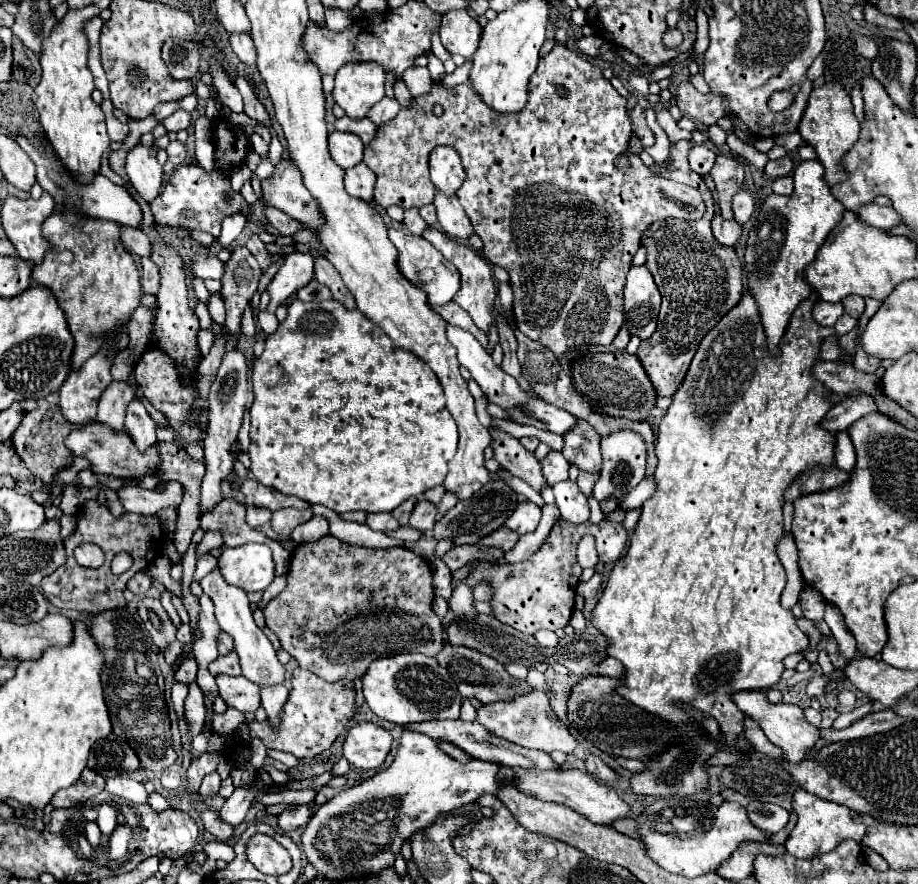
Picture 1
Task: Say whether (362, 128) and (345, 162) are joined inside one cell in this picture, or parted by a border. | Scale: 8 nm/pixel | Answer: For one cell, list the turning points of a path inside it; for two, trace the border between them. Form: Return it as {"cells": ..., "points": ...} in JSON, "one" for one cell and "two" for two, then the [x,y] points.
{"cells":"two","points":[[331,129],[354,133],[355,135],[359,136],[359,139],[363,141],[364,145]]}

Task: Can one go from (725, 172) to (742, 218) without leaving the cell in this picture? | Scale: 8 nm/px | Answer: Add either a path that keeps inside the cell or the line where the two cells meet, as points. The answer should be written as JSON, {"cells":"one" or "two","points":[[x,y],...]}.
{"cells":"two","points":[[733,220],[733,197],[742,188],[744,188]]}

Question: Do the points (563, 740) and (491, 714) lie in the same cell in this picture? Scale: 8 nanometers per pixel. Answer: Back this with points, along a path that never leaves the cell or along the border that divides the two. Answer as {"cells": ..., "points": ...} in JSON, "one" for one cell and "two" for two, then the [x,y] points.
{"cells":"one","points":[[521,725],[510,725],[500,717]]}

